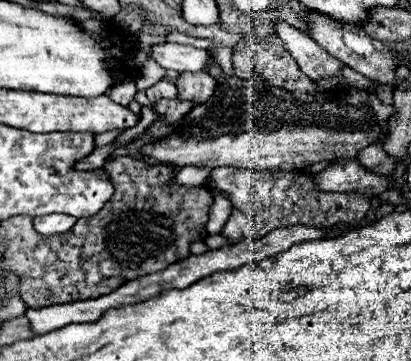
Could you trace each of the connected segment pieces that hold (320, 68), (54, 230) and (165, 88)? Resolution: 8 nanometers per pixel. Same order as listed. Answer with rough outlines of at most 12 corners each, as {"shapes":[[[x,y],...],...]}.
{"shapes":[[[276,24],[300,70],[312,80],[340,74],[336,60],[308,34]],[[38,216],[34,228],[44,236],[64,234],[72,216]],[[166,80],[148,88],[152,104],[160,98],[176,98],[176,86]]]}

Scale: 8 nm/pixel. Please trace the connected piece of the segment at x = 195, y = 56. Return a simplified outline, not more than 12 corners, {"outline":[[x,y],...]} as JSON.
{"outline":[[184,44],[154,46],[152,56],[164,68],[200,72],[212,54]]}

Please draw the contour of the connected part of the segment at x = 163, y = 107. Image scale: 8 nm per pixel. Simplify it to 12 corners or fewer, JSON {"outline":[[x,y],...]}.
{"outline":[[160,100],[154,110],[166,124],[178,122],[192,102]]}

